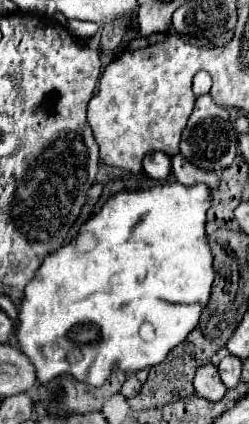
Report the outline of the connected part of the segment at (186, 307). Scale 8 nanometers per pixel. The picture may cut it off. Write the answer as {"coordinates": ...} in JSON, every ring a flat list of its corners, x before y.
{"coordinates":[[170,182,170,184,160,184,160,186,152,186,148,190,138,190,138,192,118,192,112,198,108,198,104,202,104,206,82,224,78,236,70,244,62,246,56,254,50,254,44,258,44,262,38,268,32,282,24,288,24,298,18,306,18,326,16,326,18,346,26,354,26,358,34,364,38,382,48,382,62,374,70,374,76,380,98,388,106,382,106,378,110,376,110,372,114,368,124,370,126,374,132,374,138,370,150,370,152,366,160,364,166,358,166,354,194,330,204,304,208,302,210,286,214,280,212,254,210,254,206,234,204,234,204,222,206,222,208,208,210,208,210,190,206,184,184,186,180,182]]}

